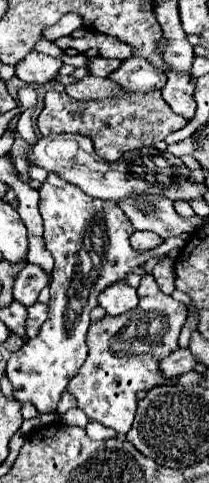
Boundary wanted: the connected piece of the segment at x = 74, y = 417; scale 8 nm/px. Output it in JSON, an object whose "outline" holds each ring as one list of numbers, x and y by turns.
{"outline":[[71,408,69,412,65,412,61,416,61,420,65,424,69,424,69,426,87,426,87,422,89,422,89,418,85,416,85,412,79,410,79,408]]}

